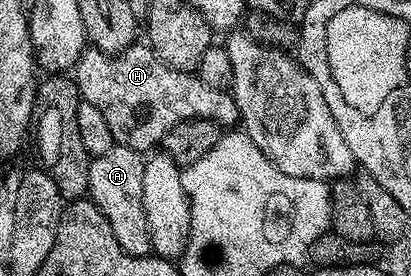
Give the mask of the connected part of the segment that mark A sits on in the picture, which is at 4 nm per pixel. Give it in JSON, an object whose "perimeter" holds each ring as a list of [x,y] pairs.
{"perimeter":[[[115,146],[108,154],[93,157],[88,170],[89,199],[108,218],[108,226],[112,226],[112,234],[116,234],[116,242],[122,249],[133,256],[149,256],[150,235],[148,234],[148,218],[144,214],[144,156],[143,153]]]}

